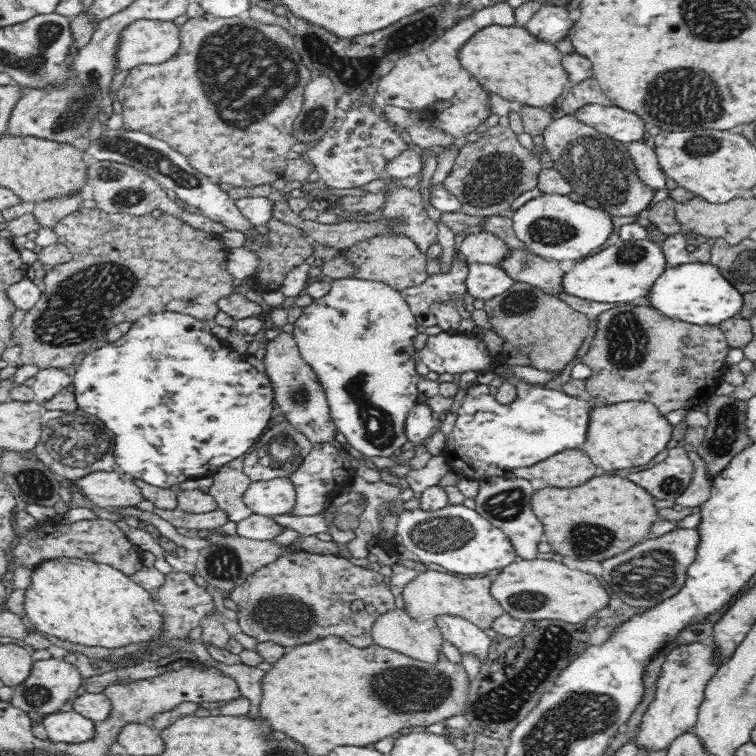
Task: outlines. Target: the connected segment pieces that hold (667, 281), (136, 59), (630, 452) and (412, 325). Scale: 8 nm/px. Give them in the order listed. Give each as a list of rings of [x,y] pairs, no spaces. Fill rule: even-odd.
[[[697,261],[667,267],[654,282],[647,299],[652,308],[659,310],[668,318],[699,326],[719,326],[722,321],[736,317],[744,304],[743,295],[737,292],[724,276],[721,276],[716,266]]]
[[[134,20],[126,28],[122,28],[120,38],[116,42],[116,63],[114,72],[129,71],[142,64],[158,65],[166,63],[180,46],[179,26],[173,21]]]
[[[634,401],[604,404],[593,406],[588,418],[588,430],[586,440],[581,449],[592,458],[592,462],[602,470],[624,470],[624,468],[638,468],[648,464],[652,458],[666,450],[666,444],[672,440],[672,424],[664,417],[658,408],[650,402],[636,403]]]
[[[357,277],[334,279],[328,294],[303,309],[291,327],[302,358],[309,364],[326,393],[330,416],[344,434],[348,446],[366,456],[392,456],[408,442],[404,424],[410,410],[421,401],[416,387],[422,378],[416,371],[417,350],[413,339],[418,335],[417,321],[400,292],[389,285]]]

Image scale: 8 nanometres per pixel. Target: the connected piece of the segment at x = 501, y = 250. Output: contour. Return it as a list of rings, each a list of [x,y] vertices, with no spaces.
[[[486,231],[470,233],[458,239],[457,244],[468,261],[496,266],[502,263],[509,248],[501,238]]]

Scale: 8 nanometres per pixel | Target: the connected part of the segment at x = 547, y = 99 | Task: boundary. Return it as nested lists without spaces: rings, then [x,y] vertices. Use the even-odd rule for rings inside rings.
[[[492,25],[476,32],[459,52],[459,60],[486,91],[529,107],[552,104],[570,86],[562,64],[563,54],[554,44],[534,38],[524,27]]]

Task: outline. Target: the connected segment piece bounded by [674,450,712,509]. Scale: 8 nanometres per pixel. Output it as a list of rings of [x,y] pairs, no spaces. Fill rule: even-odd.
[[[689,451],[686,455],[694,462],[695,471],[688,488],[674,501],[674,504],[680,505],[684,509],[692,509],[699,507],[709,499],[712,480],[710,480],[710,477],[706,477],[704,461],[702,461],[696,451]]]

